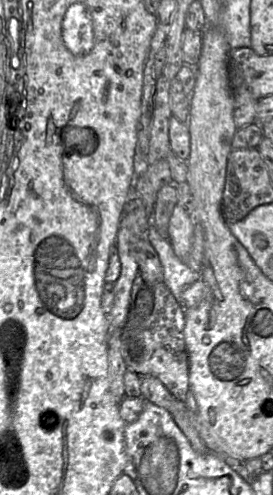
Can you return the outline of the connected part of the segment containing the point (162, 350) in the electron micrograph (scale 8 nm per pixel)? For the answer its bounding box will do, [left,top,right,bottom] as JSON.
[121,274,189,400]

